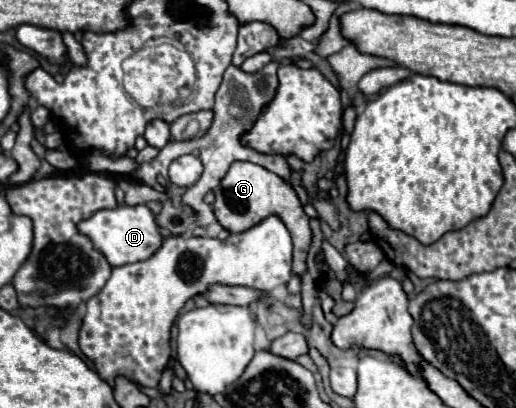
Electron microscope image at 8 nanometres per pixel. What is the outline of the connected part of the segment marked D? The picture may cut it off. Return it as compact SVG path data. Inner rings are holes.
M117 206L115 210L95 212L91 218L79 222L79 230L93 242L93 246L105 254L111 266L123 266L137 260L147 260L153 256L161 244L163 234L159 232L159 224L155 214L147 206Z

